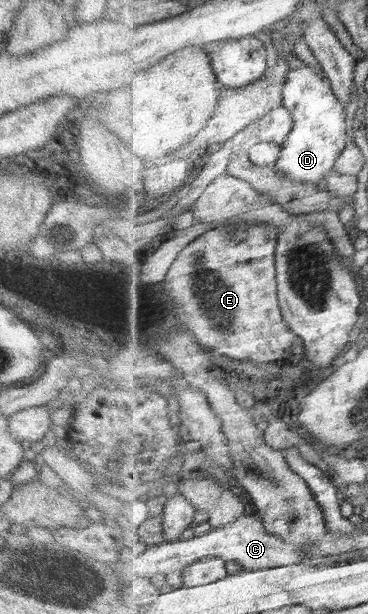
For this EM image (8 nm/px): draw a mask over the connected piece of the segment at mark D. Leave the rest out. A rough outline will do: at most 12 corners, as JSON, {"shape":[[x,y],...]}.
{"shape":[[290,70],[283,107],[295,126],[276,167],[321,185],[350,139],[327,76]]}

